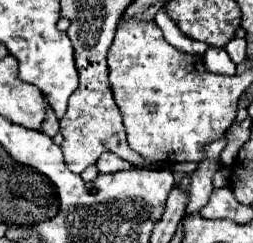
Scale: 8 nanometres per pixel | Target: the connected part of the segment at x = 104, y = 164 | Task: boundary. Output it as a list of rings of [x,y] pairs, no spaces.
[[[103,153],[101,157],[99,157],[99,161],[97,161],[97,167],[99,167],[99,171],[101,173],[115,173],[115,171],[127,171],[127,169],[155,169],[155,167],[147,167],[147,165],[133,165],[133,163],[129,163],[129,161],[125,161],[125,159],[121,159],[121,157],[117,157],[115,153]]]

